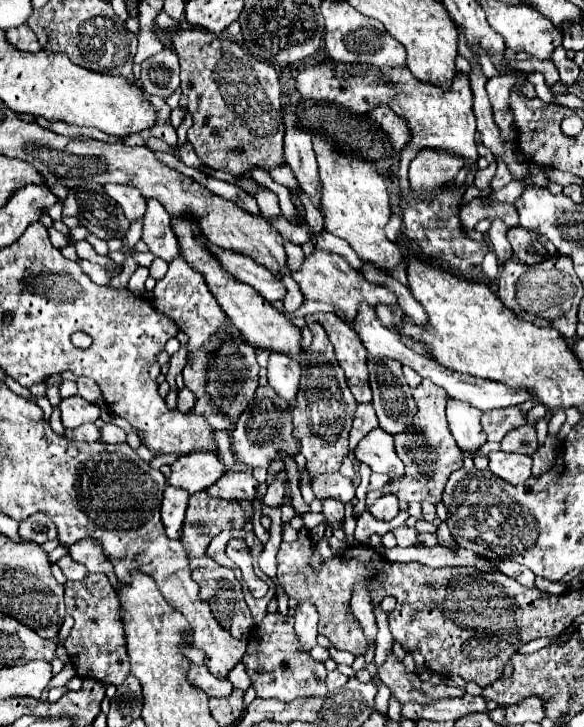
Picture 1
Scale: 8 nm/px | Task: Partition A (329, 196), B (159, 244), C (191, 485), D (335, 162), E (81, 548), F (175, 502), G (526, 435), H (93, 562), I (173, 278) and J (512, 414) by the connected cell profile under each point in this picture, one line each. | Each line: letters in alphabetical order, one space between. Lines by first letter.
A D
B
C
E H
F
G
I
J

